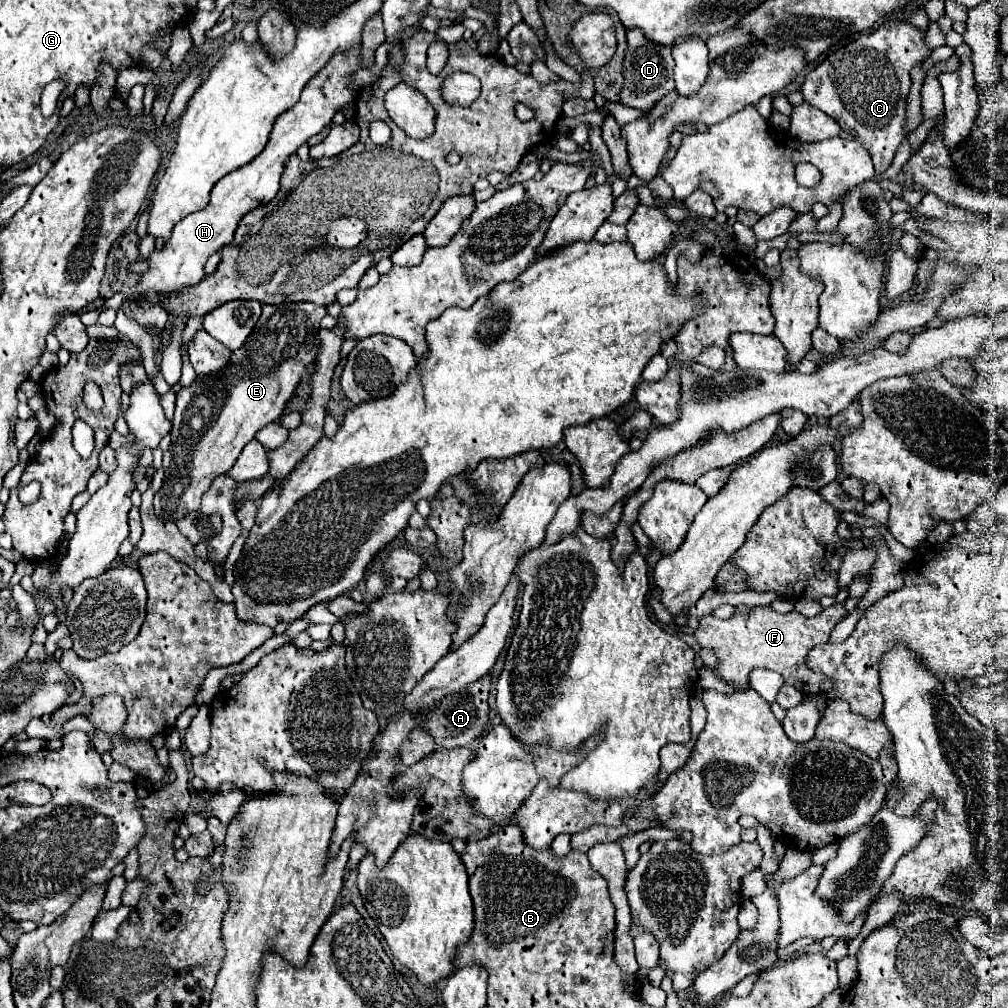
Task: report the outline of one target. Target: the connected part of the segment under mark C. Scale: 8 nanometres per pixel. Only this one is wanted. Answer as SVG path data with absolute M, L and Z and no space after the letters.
M887 20L871 34L859 34L853 42L829 54L807 74L801 92L811 106L823 110L841 130L851 132L853 138L863 144L873 160L875 172L881 174L891 166L905 138L905 104L911 86L909 70L929 54L931 50L925 44L925 36L909 22Z

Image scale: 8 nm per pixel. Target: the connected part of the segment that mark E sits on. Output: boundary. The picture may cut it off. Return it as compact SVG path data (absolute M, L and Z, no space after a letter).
M311 302L263 306L263 314L247 342L231 352L229 366L219 374L197 376L191 386L177 392L171 430L173 462L165 470L163 486L155 494L157 518L175 522L187 510L199 510L201 496L209 490L211 482L235 464L243 446L255 438L257 430L281 418L301 376L315 362L319 322L325 314L327 308Z

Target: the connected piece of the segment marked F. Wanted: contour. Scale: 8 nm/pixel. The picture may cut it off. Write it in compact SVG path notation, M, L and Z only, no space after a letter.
M835 604L825 608L821 614L813 618L805 618L799 612L779 614L773 608L753 608L749 614L733 612L731 618L715 618L705 614L699 618L699 628L693 632L701 648L711 648L717 656L717 674L721 680L747 688L749 686L749 672L753 668L767 668L779 672L787 684L795 686L805 696L823 694L829 690L831 680L819 672L807 668L805 658L813 646L829 642L831 630L839 620L847 616L843 604Z

